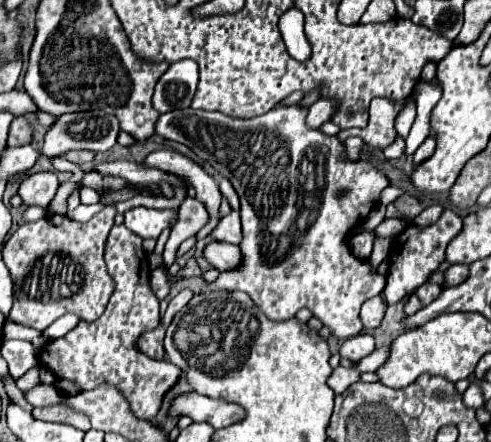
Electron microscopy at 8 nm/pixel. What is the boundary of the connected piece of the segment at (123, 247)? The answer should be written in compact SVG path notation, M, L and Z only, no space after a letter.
M114 225L106 239L104 259L108 275L116 285L106 311L100 319L92 323L80 321L64 337L48 341L40 351L40 365L42 369L54 371L56 379L76 383L80 391L100 387L102 383L114 385L128 401L136 419L152 421L160 409L162 395L176 383L182 371L170 361L150 359L136 347L136 339L144 335L144 331L160 325L160 301L150 289L148 255L138 235L132 235L124 225Z

